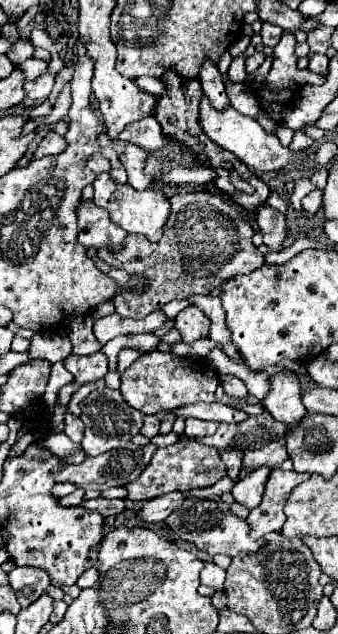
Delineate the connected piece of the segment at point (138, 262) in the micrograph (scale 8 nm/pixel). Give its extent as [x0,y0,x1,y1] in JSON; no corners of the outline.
[96,193,264,319]

